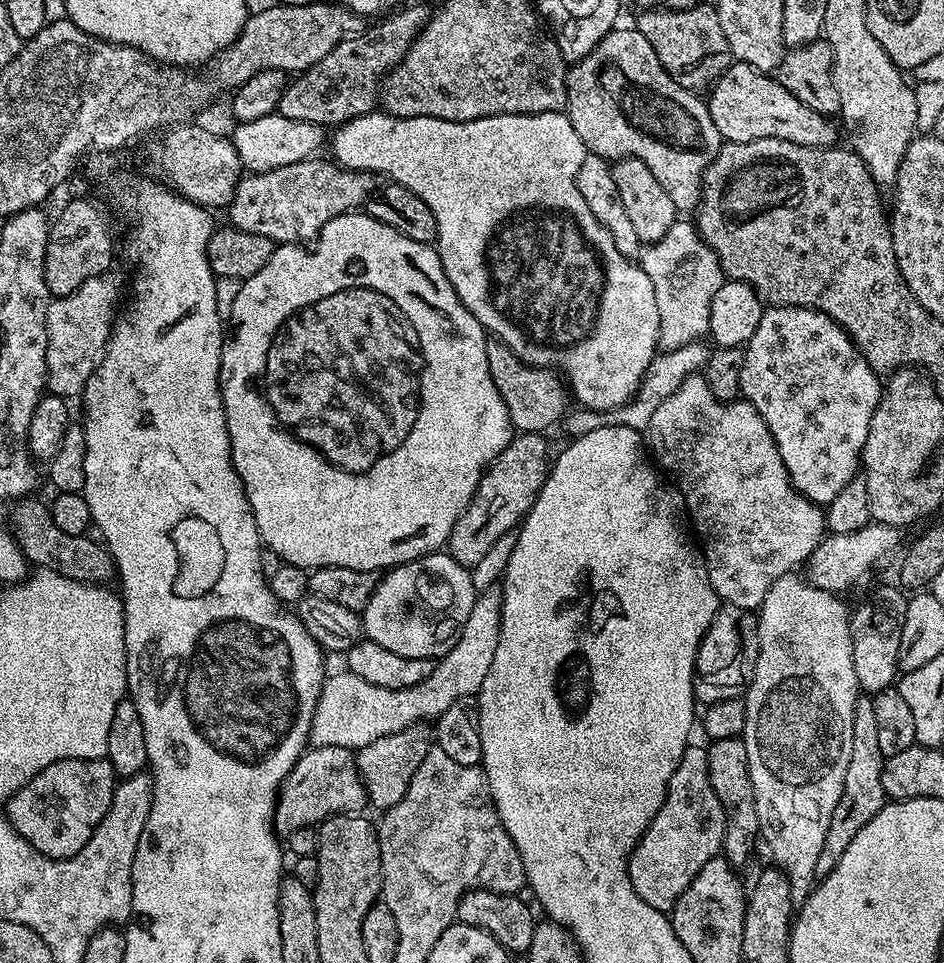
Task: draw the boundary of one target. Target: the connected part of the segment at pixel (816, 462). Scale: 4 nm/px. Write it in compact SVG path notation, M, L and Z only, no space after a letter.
M769 307L744 348L740 396L762 414L794 487L821 506L838 498L842 486L861 471L870 418L874 418L881 391L881 377L862 358L847 330L813 308Z

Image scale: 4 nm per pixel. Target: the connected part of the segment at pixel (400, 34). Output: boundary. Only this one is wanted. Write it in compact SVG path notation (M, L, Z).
M424 4L401 7L385 15L381 24L365 27L359 36L338 42L326 58L314 62L307 70L299 73L293 82L285 83L278 112L298 122L310 122L321 126L339 126L348 120L373 111L378 104L382 81L400 63L408 48L427 22L430 8Z

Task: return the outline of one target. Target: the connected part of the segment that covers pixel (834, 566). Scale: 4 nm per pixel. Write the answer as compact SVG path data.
M875 522L868 523L862 530L825 535L819 546L808 555L806 578L815 588L844 594L847 588L854 587L879 560L886 559L899 546L900 536L902 536L901 529Z

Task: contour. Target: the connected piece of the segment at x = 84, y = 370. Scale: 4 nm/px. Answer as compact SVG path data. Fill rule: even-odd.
M112 270L103 272L82 282L82 286L70 294L49 299L46 310L46 388L51 395L79 397L102 362L108 340L112 337L114 313L121 303L120 280L114 273Z

